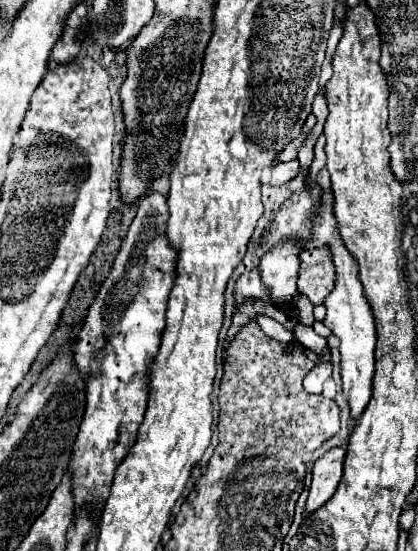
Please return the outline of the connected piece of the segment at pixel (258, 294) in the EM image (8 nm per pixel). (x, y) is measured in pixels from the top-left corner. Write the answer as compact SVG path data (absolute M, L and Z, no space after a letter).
M249 270L249 272L241 274L241 278L235 284L235 300L237 300L237 304L241 304L247 296L255 296L255 298L261 298L261 300L269 302L267 296L263 296L263 282L259 280L257 270Z

